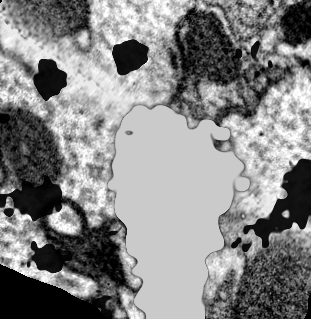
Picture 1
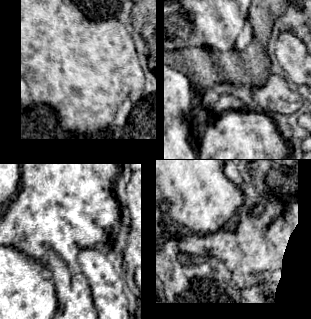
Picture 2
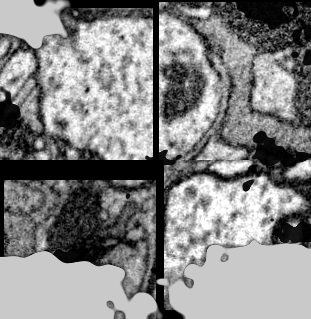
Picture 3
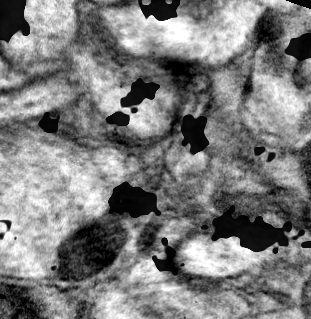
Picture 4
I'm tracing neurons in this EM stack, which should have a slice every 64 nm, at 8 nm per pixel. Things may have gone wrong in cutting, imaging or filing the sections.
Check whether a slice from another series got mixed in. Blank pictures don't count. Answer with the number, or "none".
none

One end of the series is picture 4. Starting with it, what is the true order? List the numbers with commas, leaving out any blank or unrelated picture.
4, 2, 1, 3

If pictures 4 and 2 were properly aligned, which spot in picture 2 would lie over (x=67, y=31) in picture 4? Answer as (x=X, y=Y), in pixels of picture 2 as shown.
(x=20, y=253)

